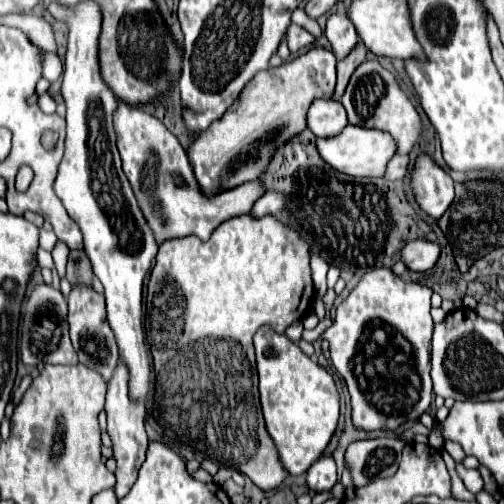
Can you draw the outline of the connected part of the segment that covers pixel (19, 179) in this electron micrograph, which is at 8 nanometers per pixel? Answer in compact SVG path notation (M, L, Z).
M22 166L20 172L18 172L18 176L16 176L16 190L20 190L20 192L28 190L28 186L30 186L30 182L32 182L32 176L34 176L32 168Z

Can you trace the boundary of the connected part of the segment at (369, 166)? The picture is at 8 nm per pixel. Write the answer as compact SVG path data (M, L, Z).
M346 126L340 134L332 138L316 138L316 148L320 158L330 164L334 170L356 176L356 178L374 178L374 176L384 176L386 162L394 156L396 146L394 140L380 130L364 130L360 126Z

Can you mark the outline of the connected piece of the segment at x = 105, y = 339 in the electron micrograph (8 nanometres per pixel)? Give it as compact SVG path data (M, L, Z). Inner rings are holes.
M76 284L72 286L72 292L68 296L68 322L70 322L70 338L78 352L78 358L82 364L88 364L90 368L96 368L106 380L112 376L118 360L118 346L116 338L112 334L112 328L106 320L106 304L104 294L96 292L92 286Z

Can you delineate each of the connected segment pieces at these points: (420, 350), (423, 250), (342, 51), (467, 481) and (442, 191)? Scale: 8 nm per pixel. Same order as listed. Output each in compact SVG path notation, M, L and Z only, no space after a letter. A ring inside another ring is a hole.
M376 268L372 272L366 272L362 276L362 280L358 282L358 286L350 292L350 296L336 308L336 316L332 320L332 326L324 330L322 338L326 338L330 342L330 360L334 364L334 368L338 370L338 374L342 374L342 378L346 380L348 392L350 392L350 402L352 402L352 424L358 430L396 430L398 426L402 426L408 420L418 420L430 406L432 402L432 380L430 380L430 340L432 340L432 316L430 316L430 296L432 290L424 284L418 282L404 282L402 278L398 278L390 268Z
M414 240L402 248L402 262L406 264L408 270L426 272L428 268L432 268L432 264L436 264L438 254L440 254L438 244L426 240Z
M332 14L328 18L324 34L330 40L332 52L336 54L338 60L346 58L360 42L360 38L356 36L356 30L352 28L352 22L346 18L346 14Z
M456 463L456 472L458 472L458 476L462 478L464 486L466 486L472 494L478 494L478 492L484 490L484 482L482 482L482 476L480 476L478 470L466 470L466 468L462 466L462 463Z
M418 154L410 174L410 188L416 204L432 218L440 218L454 198L452 178L428 154Z

